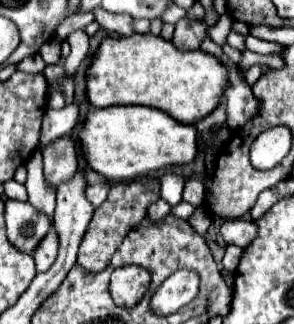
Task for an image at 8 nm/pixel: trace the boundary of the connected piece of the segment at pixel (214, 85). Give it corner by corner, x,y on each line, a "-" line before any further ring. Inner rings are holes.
152,34
106,38
86,72
86,92
96,108
134,104
150,106
170,114
182,124
196,124
206,118
228,88
228,68
202,50
180,50
170,40

